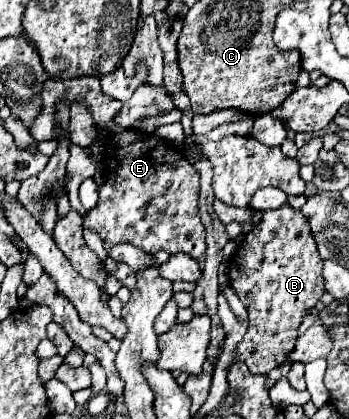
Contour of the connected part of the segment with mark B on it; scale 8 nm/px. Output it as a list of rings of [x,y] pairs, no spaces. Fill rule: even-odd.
[[[289,204],[277,210],[265,210],[261,224],[253,228],[245,236],[241,246],[235,250],[235,254],[229,260],[229,284],[249,312],[249,328],[243,340],[237,344],[237,360],[245,362],[251,372],[267,374],[269,370],[287,362],[295,346],[297,328],[305,312],[313,308],[319,302],[321,294],[325,292],[321,268],[323,268],[323,260],[319,258],[313,234],[307,226],[307,218],[301,210],[295,210]]]

